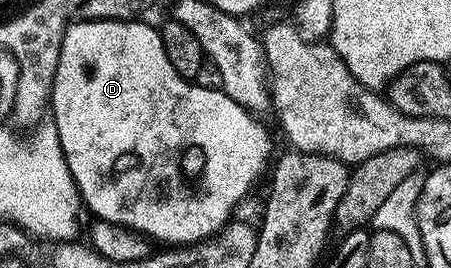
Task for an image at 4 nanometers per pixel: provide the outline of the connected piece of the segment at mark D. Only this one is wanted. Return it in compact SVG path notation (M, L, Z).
M96 19L90 23L73 21L66 26L63 45L59 53L59 65L55 69L53 98L51 100L51 123L57 129L59 145L67 161L69 176L75 181L80 202L89 206L90 216L114 223L119 227L144 237L146 240L158 239L161 245L197 245L213 238L230 226L229 218L233 210L249 195L249 190L257 183L261 174L266 174L271 163L273 139L269 131L252 115L253 111L242 104L237 104L222 90L203 89L196 81L181 79L179 73L167 61L163 49L160 30L156 26L148 27L142 21L123 19Z

